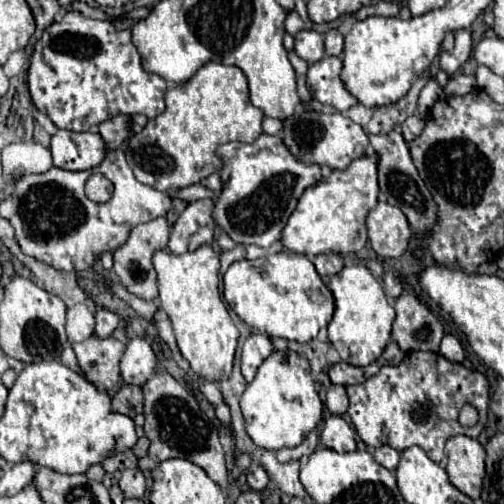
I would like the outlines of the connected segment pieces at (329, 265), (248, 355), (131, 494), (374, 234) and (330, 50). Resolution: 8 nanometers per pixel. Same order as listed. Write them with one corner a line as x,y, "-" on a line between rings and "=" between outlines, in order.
328,252
328,254
320,254
320,256
314,256
314,266
316,270
322,274
322,276
332,276
336,272
342,270
342,258
334,252
=
254,332
252,336
248,336
248,340
244,342
242,348
242,374
246,378
246,382
252,382
256,376
258,366
274,352
272,340
266,334
258,334
=
122,470
118,486
126,498
144,498
146,482
144,482
144,474
140,470
=
380,202
366,216
368,240
378,256
398,258
406,252
412,230
406,216
400,208
390,206
388,202
=
330,30
324,38
324,50
328,56
340,56
344,50
344,38
338,30

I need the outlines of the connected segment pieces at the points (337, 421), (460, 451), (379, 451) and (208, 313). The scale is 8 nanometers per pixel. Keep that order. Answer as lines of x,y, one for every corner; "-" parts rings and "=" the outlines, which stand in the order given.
328,416
320,430
320,442
324,448
336,452
352,452
356,450
356,438
352,426
340,416
=
452,436
446,442
446,472
450,482
470,498
480,498
484,480
486,450
478,440
470,436
=
390,446
376,448
374,450
374,458
376,458
378,464
382,464
384,468
388,468
390,472
394,472
396,466
398,466
398,462
400,462
400,454
394,448
390,448
=
200,246
198,250
180,256
160,250
154,254
154,268
158,274
162,310
172,320
182,358
188,360
192,370
206,382
226,380
234,366
238,330
218,292
218,254
214,254
210,246

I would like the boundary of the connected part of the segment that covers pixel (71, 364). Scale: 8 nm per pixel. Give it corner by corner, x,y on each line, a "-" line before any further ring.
71,347
66,348
61,354
61,362
65,366
68,366
70,369
78,372
78,374
82,375
82,371
78,365
77,358
75,353

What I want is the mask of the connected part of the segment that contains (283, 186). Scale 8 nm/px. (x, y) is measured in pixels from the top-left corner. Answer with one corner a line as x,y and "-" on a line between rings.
260,134
254,142
228,142
218,146
218,156
226,162
230,172
222,184
220,196
214,200
214,222
238,244
254,244
270,248
282,238
282,230
296,208
302,192
320,180
320,166
306,166
288,156
280,136

